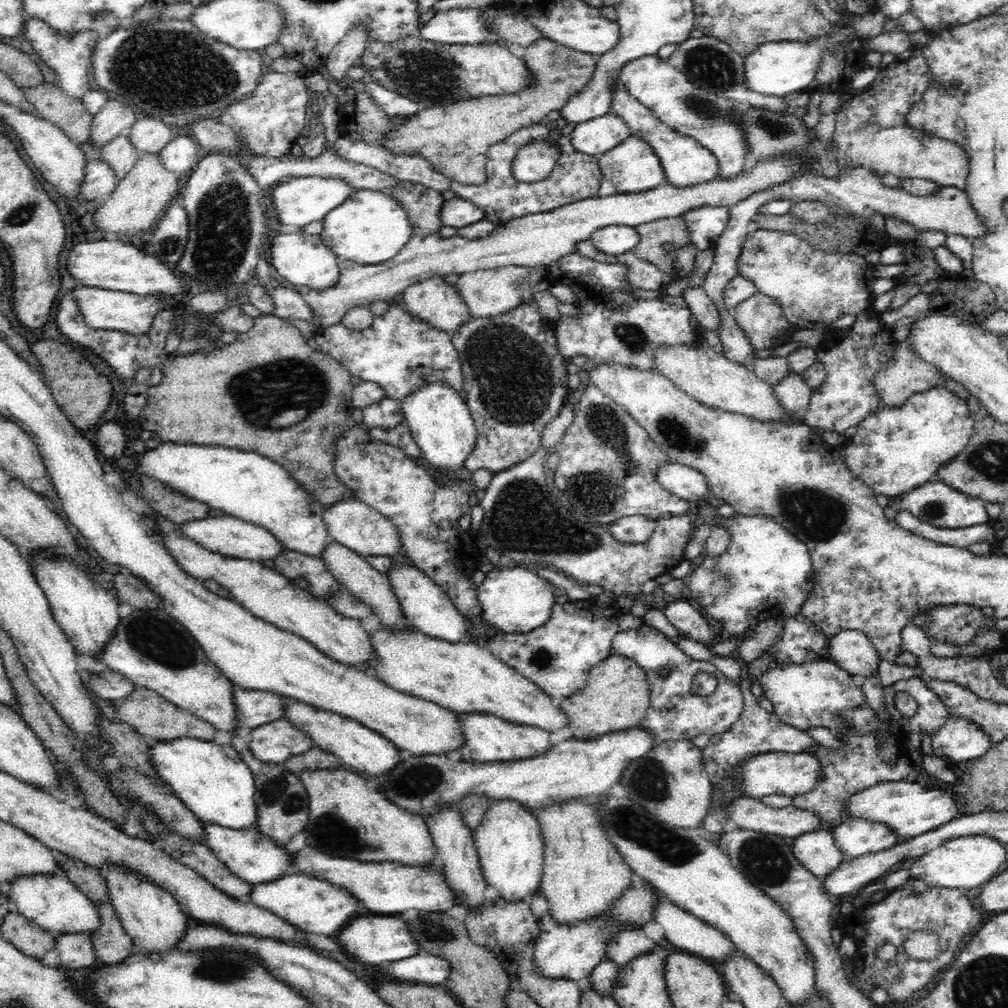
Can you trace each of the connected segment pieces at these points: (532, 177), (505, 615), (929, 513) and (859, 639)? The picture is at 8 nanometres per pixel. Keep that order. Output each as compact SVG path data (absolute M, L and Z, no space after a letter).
M544 137L520 145L511 160L511 176L531 183L548 176L560 158L560 147L554 140Z
M506 566L488 572L486 580L480 578L476 598L485 610L484 619L490 625L496 625L505 633L524 634L540 628L550 620L553 609L561 601L554 595L554 590L556 586L537 575L531 567Z
M935 479L922 486L910 490L900 496L901 510L911 512L916 518L922 522L937 526L938 528L970 528L977 524L990 522L983 500L968 496L966 493L960 492L957 488L952 488L949 484Z
M842 630L830 638L824 655L859 680L877 676L883 659L866 633L852 630Z

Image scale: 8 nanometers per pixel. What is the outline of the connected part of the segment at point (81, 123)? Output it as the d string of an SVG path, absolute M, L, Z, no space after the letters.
M44 83L22 91L42 120L57 126L74 142L90 143L93 116L82 100L66 94L62 87L54 83Z

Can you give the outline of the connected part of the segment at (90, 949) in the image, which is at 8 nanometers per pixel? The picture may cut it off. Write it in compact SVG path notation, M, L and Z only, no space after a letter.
M56 934L61 963L68 968L98 969L102 964L95 952L94 942L88 934Z

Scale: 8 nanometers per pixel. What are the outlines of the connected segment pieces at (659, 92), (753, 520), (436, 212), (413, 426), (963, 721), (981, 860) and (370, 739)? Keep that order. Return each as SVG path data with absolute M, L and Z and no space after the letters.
M658 55L624 64L619 82L630 96L653 111L667 126L679 134L696 139L696 142L707 148L718 161L718 176L733 177L742 174L743 169L750 164L747 132L738 116L741 104L700 88L690 82L684 72L670 66Z
M735 514L730 518L715 517L706 520L711 525L726 525L732 531L732 538L726 552L718 556L707 556L702 564L691 570L683 579L685 586L697 602L697 607L711 620L716 620L724 636L746 638L756 626L770 619L794 618L803 612L808 596L818 584L818 575L814 573L814 565L808 547L797 536L788 532L774 519L765 516L744 516Z
M400 181L388 187L388 196L406 211L408 222L413 230L426 230L428 234L438 235L444 226L442 191L430 188L416 181Z
M434 379L420 385L400 402L403 418L422 449L422 458L441 472L462 468L477 439L476 421L464 394L446 381Z
M946 714L931 734L934 754L957 763L984 756L992 746L992 737L980 724L962 716Z
M962 836L938 846L922 859L912 863L910 878L922 880L926 885L941 888L976 888L989 882L1006 869L1006 844L990 836Z
M297 699L286 700L286 714L284 717L294 721L294 725L302 727L314 739L314 746L326 749L340 757L340 760L350 768L366 774L390 774L402 764L402 749L396 747L394 741L386 739L382 733L362 725L362 723L335 712L324 711L313 705L303 703Z

